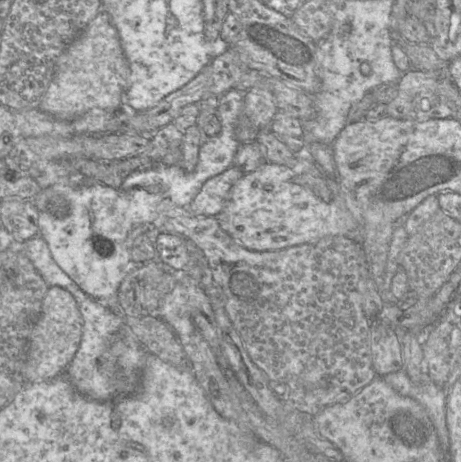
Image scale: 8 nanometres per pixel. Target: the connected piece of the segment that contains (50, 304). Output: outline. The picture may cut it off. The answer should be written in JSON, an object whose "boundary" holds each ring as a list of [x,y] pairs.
{"boundary":[[[59,286],[50,287],[43,300],[41,313],[30,335],[24,363],[24,381],[38,383],[57,378],[73,360],[81,342],[82,317],[73,295]]]}

